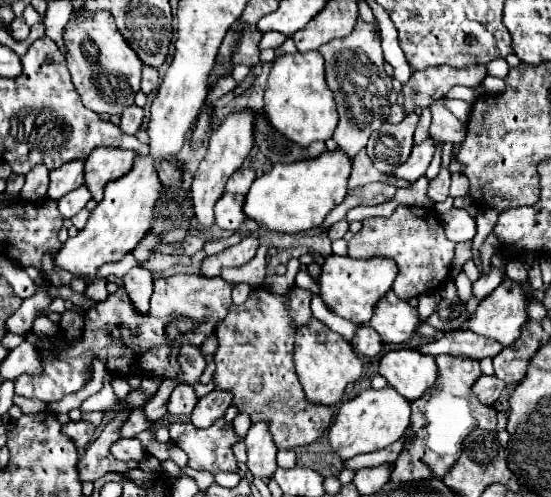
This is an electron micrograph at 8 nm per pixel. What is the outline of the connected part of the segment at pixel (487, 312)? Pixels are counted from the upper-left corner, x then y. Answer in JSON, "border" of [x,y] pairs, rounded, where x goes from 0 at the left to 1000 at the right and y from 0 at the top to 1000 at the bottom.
{"border":[[[917,559],[887,600],[877,600],[851,644],[851,664],[927,696],[956,644],[956,600],[942,567]]]}

